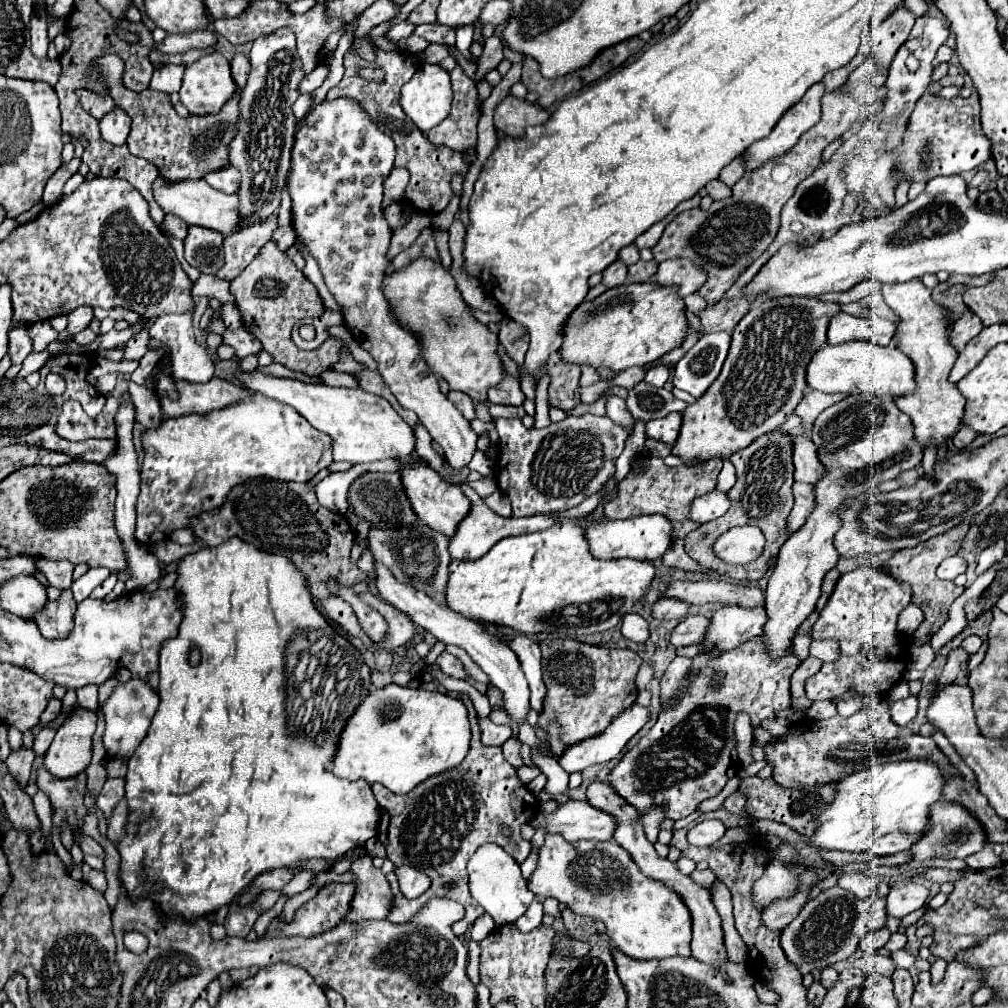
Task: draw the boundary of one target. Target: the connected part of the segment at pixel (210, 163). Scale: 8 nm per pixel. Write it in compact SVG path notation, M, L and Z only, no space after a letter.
M104 55L94 61L94 67L100 71L102 79L108 83L110 97L122 107L132 119L132 133L128 137L128 149L132 155L152 161L160 177L166 181L182 181L182 179L204 179L206 173L218 171L230 165L228 161L228 145L234 139L234 129L238 123L238 93L232 95L230 101L216 115L190 115L186 119L178 117L174 111L168 93L160 91L128 91L122 87L124 63L118 55Z

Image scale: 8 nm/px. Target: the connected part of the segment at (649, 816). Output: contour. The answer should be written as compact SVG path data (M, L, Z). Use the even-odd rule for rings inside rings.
M652 807L648 813L640 815L640 819L638 819L644 825L648 840L653 844L657 842L658 827L660 827L662 819L664 819L664 809L662 807Z

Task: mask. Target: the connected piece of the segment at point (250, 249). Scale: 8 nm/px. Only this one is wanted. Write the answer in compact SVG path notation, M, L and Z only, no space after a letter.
M268 217L262 223L256 223L242 233L228 235L224 239L224 249L226 249L226 263L218 271L226 281L232 281L236 275L240 275L250 261L258 255L258 251L272 240L272 234L277 228L277 217Z

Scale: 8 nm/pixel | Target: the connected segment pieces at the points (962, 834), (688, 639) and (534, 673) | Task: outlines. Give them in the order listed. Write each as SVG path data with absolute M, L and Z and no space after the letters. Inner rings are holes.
M942 801L942 805L934 805L930 809L930 829L908 849L912 855L912 861L926 863L930 859L942 857L942 859L966 859L974 853L978 853L986 843L986 831L982 823L962 805L956 801Z
M686 615L676 629L670 635L670 643L674 647L682 647L682 645L692 645L692 643L700 643L706 635L708 629L708 621L700 621L700 615Z
M516 635L508 643L510 643L510 649L514 649L522 665L522 671L526 673L526 679L530 683L530 691L532 691L530 705L534 711L540 713L544 705L544 697L546 697L546 685L542 681L542 669L540 669L540 659L542 659L540 647L530 637L522 637L522 635Z

